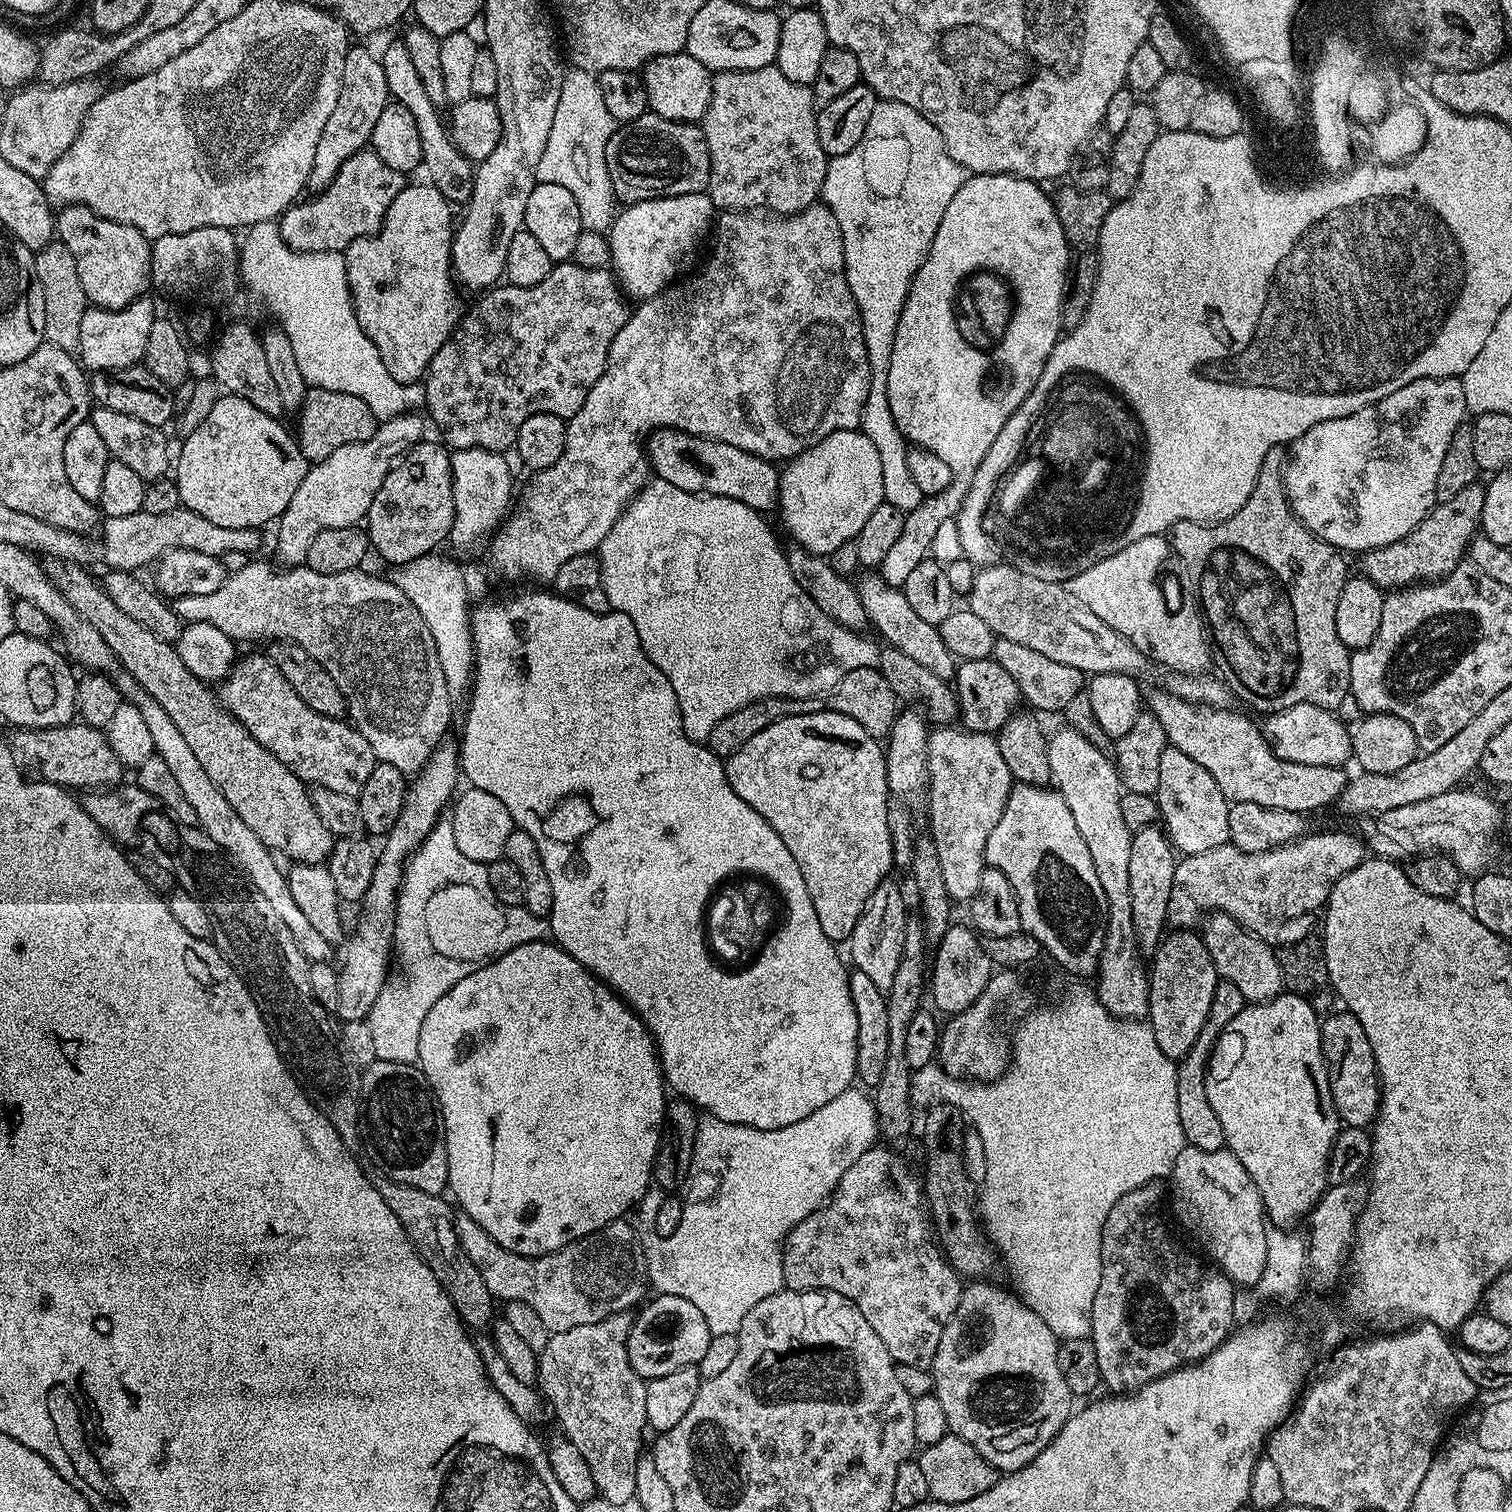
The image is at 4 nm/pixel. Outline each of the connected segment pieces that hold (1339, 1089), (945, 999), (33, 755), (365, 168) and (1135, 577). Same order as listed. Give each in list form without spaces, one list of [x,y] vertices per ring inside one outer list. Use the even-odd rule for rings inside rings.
[[[1339,1011],[1333,1016],[1325,1015],[1320,1022],[1320,1041],[1330,1094],[1334,1098],[1341,1125],[1367,1129],[1375,1121],[1376,1111],[1380,1109],[1380,1077],[1376,1075],[1374,1050],[1370,1050],[1370,1038],[1366,1038],[1362,1022],[1358,1022],[1358,1018],[1350,1011]]]
[[[949,927],[940,945],[935,947],[936,961],[930,964],[930,1000],[932,996],[937,1013],[955,1014],[966,1010],[966,1006],[970,1006],[982,990],[986,990],[994,974],[993,964],[980,945],[981,937],[971,927],[956,927]]]
[[[73,722],[71,724],[63,724],[60,728],[21,728],[19,730],[13,731],[13,736],[10,736],[10,747],[17,757],[25,765],[33,764],[38,771],[41,772],[43,779],[49,784],[59,784],[61,788],[66,788],[69,790],[77,790],[76,788],[84,788],[83,790],[107,790],[113,786],[119,785],[121,783],[122,777],[120,775],[126,772],[125,765],[121,764],[118,754],[114,754],[114,750],[110,746],[107,735],[99,728],[91,728],[89,724],[83,722]]]
[[[371,150],[348,158],[334,182],[315,198],[301,199],[279,217],[280,233],[295,252],[343,252],[358,238],[373,236],[386,218],[390,204],[406,187],[405,173],[390,170]]]
[[[1163,535],[1138,538],[1138,542],[1130,542],[1130,546],[1118,550],[1118,554],[1110,554],[1110,558],[1102,558],[1102,562],[1082,570],[1073,580],[1067,581],[1066,587],[1070,594],[1074,594],[1074,598],[1078,598],[1078,602],[1082,602],[1082,606],[1098,614],[1098,618],[1102,618],[1106,626],[1114,626],[1114,630],[1118,630],[1122,638],[1138,646],[1138,650],[1142,650],[1142,654],[1146,654],[1159,667],[1161,664],[1168,668],[1169,673],[1204,674],[1209,671],[1208,664],[1210,668],[1213,663],[1214,648],[1206,631],[1204,617],[1195,603],[1188,604],[1177,612],[1168,609],[1168,600],[1160,585],[1160,575],[1168,564],[1168,556],[1170,560],[1170,545]]]

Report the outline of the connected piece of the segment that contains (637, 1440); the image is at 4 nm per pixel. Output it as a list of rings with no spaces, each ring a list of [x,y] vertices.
[[[615,1312],[613,1316],[608,1316],[602,1322],[591,1324],[590,1326],[574,1326],[574,1330],[562,1330],[561,1332],[553,1332],[546,1342],[546,1350],[538,1353],[538,1388],[543,1393],[544,1399],[547,1401],[547,1407],[550,1409],[551,1415],[558,1423],[564,1427],[563,1435],[570,1442],[574,1442],[574,1446],[578,1446],[578,1454],[582,1454],[582,1458],[590,1466],[590,1470],[594,1474],[594,1482],[599,1499],[606,1502],[630,1502],[636,1495],[634,1490],[634,1474],[636,1467],[642,1455],[640,1447],[644,1444],[644,1432],[648,1428],[648,1419],[646,1418],[646,1381],[642,1379],[634,1370],[634,1366],[630,1366],[630,1354],[628,1353],[628,1335],[632,1329],[633,1317],[628,1312]]]

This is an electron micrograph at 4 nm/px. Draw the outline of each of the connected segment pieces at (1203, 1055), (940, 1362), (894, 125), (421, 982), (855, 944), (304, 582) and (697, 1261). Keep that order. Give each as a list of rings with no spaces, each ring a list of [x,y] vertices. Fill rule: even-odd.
[[[1217,979],[1214,986],[1214,1002],[1210,1002],[1210,1014],[1206,1014],[1206,1024],[1202,1026],[1198,1038],[1190,1046],[1188,1053],[1177,1063],[1178,1122],[1182,1122],[1182,1134],[1189,1148],[1218,1150],[1225,1147],[1222,1122],[1218,1122],[1218,1114],[1214,1114],[1214,1106],[1210,1106],[1210,1098],[1206,1098],[1206,1074],[1208,1060],[1212,1056],[1220,1032],[1226,1030],[1226,1026],[1230,1026],[1230,1018],[1234,1018],[1234,1014],[1238,1014],[1245,1003],[1242,991],[1238,990],[1234,983]]]
[[[972,1282],[969,1283],[972,1284],[969,1288],[967,1285],[961,1291],[958,1310],[954,1310],[950,1322],[946,1322],[946,1330],[942,1330],[942,1342],[938,1342],[938,1350],[932,1359],[930,1371],[934,1394],[938,1398],[938,1402],[942,1402],[942,1410],[946,1414],[949,1433],[970,1442],[970,1446],[974,1446],[974,1450],[978,1450],[978,1454],[982,1454],[982,1458],[986,1458],[986,1462],[993,1464],[997,1473],[1007,1474],[1016,1472],[1022,1466],[1034,1462],[1034,1458],[1038,1458],[1038,1454],[1042,1454],[1042,1450],[1046,1450],[1048,1443],[1056,1437],[1058,1430],[1062,1430],[1062,1426],[1072,1415],[1074,1397],[1058,1368],[1059,1343],[1055,1334],[1050,1330],[1050,1326],[1046,1326],[1046,1322],[1042,1322],[1042,1318],[1038,1318],[1038,1314],[1034,1314],[1034,1310],[1030,1310],[1023,1299],[1017,1295],[1016,1297],[1011,1296],[1004,1289],[988,1283],[992,1282]]]
[[[880,100],[874,106],[874,115],[866,125],[862,142],[850,150],[850,154],[831,157],[828,161],[822,202],[838,218],[842,230],[844,247],[844,269],[850,294],[860,311],[862,338],[866,342],[866,358],[870,358],[870,394],[866,398],[860,428],[874,442],[882,462],[882,486],[885,503],[892,504],[900,512],[911,512],[918,507],[923,496],[910,475],[908,444],[890,414],[890,398],[886,398],[886,374],[890,374],[890,354],[894,350],[894,330],[898,330],[898,318],[906,302],[906,294],[914,282],[914,274],[926,262],[930,246],[934,246],[934,234],[938,234],[938,222],[950,206],[950,198],[962,190],[968,181],[969,172],[961,164],[954,162],[942,142],[942,134],[924,117],[923,112],[914,110],[902,102]]]
[[[451,819],[439,820],[404,865],[394,941],[394,956],[397,961],[400,959],[400,976],[404,981],[399,984],[396,978],[389,979],[368,1015],[366,1022],[374,1038],[376,1059],[416,1064],[422,1022],[430,1006],[450,986],[514,950],[514,946],[549,939],[543,919],[520,920],[520,914],[521,906],[506,906],[506,902],[494,898],[488,865],[474,862],[474,858],[466,858],[458,850]]]
[[[895,879],[884,880],[870,894],[862,914],[858,918],[858,926],[854,926],[846,947],[852,951],[855,971],[870,977],[878,990],[887,994],[894,983],[894,974],[898,971],[898,962],[902,962],[902,942],[906,939],[906,922],[910,912],[904,905],[904,896],[894,882]]]
[[[252,558],[249,559],[248,564],[246,566],[242,566],[242,570],[238,570],[237,572],[227,573],[225,580],[222,582],[222,586],[219,586],[218,590],[211,591],[210,594],[186,594],[185,597],[178,597],[171,601],[171,606],[175,610],[177,616],[180,617],[181,621],[193,624],[194,622],[210,622],[210,626],[215,626],[216,629],[222,630],[222,634],[226,634],[231,638],[231,640],[235,640],[237,642],[243,642],[243,640],[264,640],[263,642],[271,642],[273,640],[292,640],[298,646],[302,646],[302,650],[306,650],[306,654],[310,654],[310,658],[314,658],[317,662],[324,667],[326,670],[326,674],[330,674],[330,678],[334,678],[334,682],[337,686],[342,690],[342,694],[346,698],[346,712],[350,717],[351,723],[360,731],[362,734],[362,738],[366,738],[366,742],[370,742],[370,750],[374,750],[374,754],[376,755],[377,761],[382,764],[389,764],[390,766],[394,766],[398,770],[402,770],[405,774],[418,774],[424,768],[424,763],[428,761],[430,758],[430,754],[438,745],[445,739],[444,736],[448,732],[448,723],[451,722],[452,718],[454,718],[454,711],[450,700],[450,693],[446,686],[445,675],[442,672],[441,663],[438,662],[438,651],[437,647],[434,644],[434,635],[430,632],[430,626],[426,624],[426,622],[422,618],[422,614],[418,612],[418,607],[414,606],[412,602],[410,602],[409,598],[406,598],[406,594],[402,592],[398,588],[398,586],[392,584],[391,579],[385,578],[384,580],[380,576],[367,576],[364,573],[364,570],[360,568],[355,568],[354,570],[346,570],[342,574],[318,574],[318,570],[314,570],[313,568],[309,568],[307,566],[292,566],[287,570],[280,570],[284,572],[272,572],[272,568],[267,564],[264,560],[256,560],[260,558]]]
[[[856,1086],[847,1088],[842,1094],[838,1094],[838,1098],[830,1098],[830,1102],[826,1102],[826,1106],[814,1110],[814,1114],[778,1130],[758,1130],[750,1126],[722,1122],[713,1116],[701,1119],[694,1138],[694,1154],[690,1158],[690,1174],[682,1189],[684,1202],[682,1222],[678,1222],[678,1230],[674,1230],[674,1234],[665,1236],[656,1242],[660,1244],[650,1244],[650,1242],[644,1244],[648,1284],[656,1287],[655,1291],[661,1296],[686,1298],[686,1302],[698,1306],[698,1310],[702,1314],[702,1318],[706,1318],[706,1326],[710,1326],[713,1336],[739,1332],[742,1318],[746,1318],[746,1314],[750,1314],[750,1310],[754,1310],[754,1306],[758,1306],[758,1302],[762,1302],[762,1298],[770,1298],[770,1294],[784,1288],[784,1241],[787,1240],[790,1230],[794,1226],[798,1226],[798,1222],[802,1222],[804,1218],[814,1214],[828,1203],[845,1172],[849,1171],[850,1166],[855,1165],[852,1163],[863,1154],[864,1148],[870,1147],[875,1140],[878,1140],[878,1121],[873,1097],[869,1093],[867,1096],[866,1093],[859,1092],[859,1090],[864,1091]]]

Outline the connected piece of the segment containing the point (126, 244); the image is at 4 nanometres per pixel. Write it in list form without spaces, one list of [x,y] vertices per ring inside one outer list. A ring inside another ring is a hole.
[[[81,204],[63,205],[55,213],[55,235],[76,256],[78,262],[78,279],[82,282],[82,290],[86,294],[89,305],[106,310],[122,310],[130,306],[130,302],[141,299],[144,292],[152,284],[152,245],[134,226],[126,226],[122,222],[114,222],[94,214]]]

